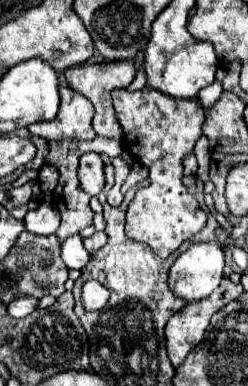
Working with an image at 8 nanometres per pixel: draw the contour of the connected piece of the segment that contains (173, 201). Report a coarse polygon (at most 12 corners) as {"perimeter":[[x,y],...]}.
{"perimeter":[[114,89],[124,149],[150,171],[126,235],[166,259],[206,225],[182,185],[198,99]]}

